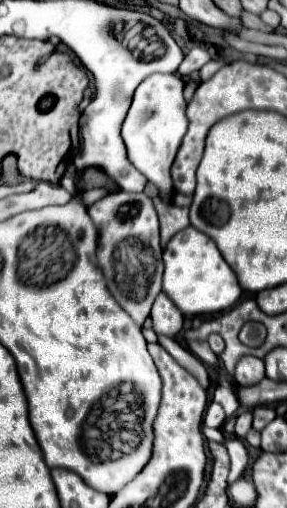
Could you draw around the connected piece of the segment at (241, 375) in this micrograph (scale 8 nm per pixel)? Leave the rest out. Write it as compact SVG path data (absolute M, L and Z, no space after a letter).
M246 355L238 361L234 379L238 385L256 385L266 377L264 373L264 361L252 355Z

